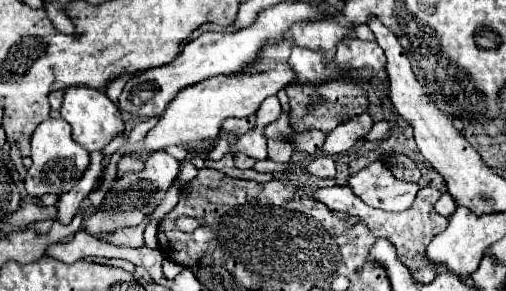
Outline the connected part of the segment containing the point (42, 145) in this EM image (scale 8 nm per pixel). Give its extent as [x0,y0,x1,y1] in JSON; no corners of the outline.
[24,119,88,197]

